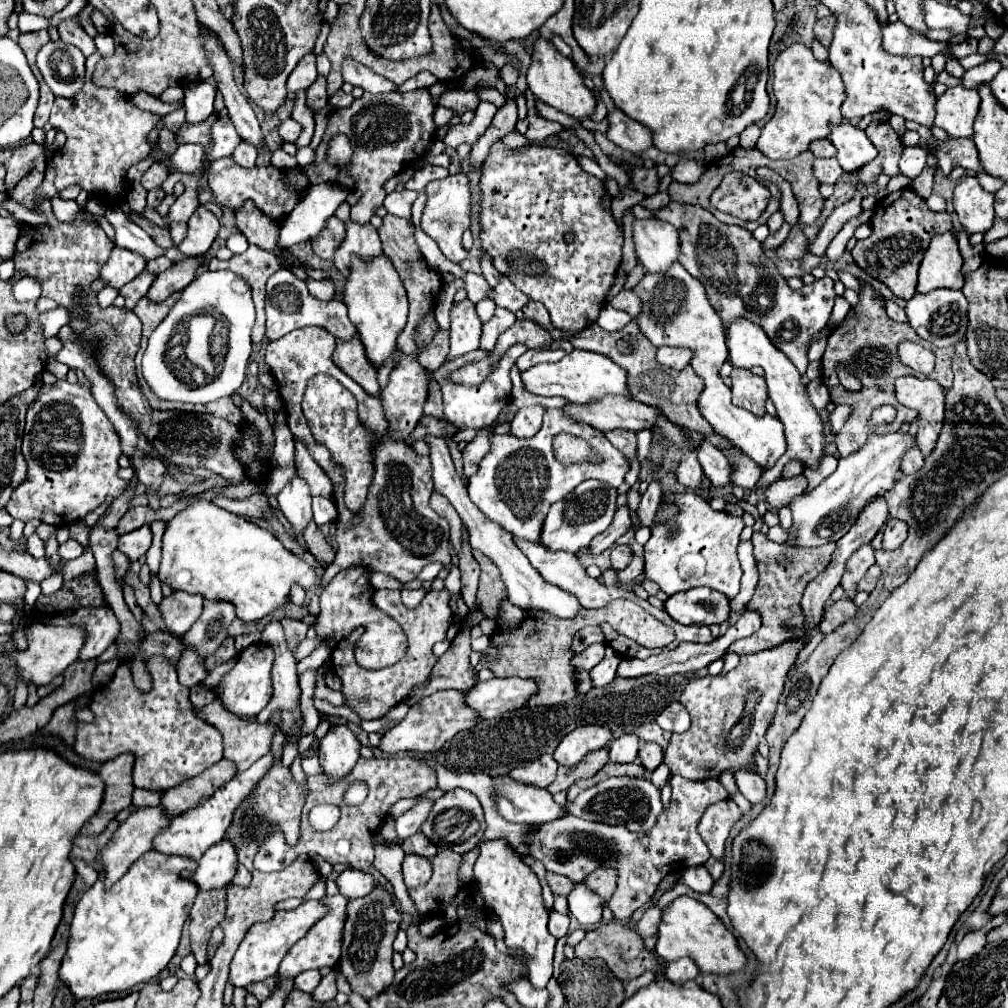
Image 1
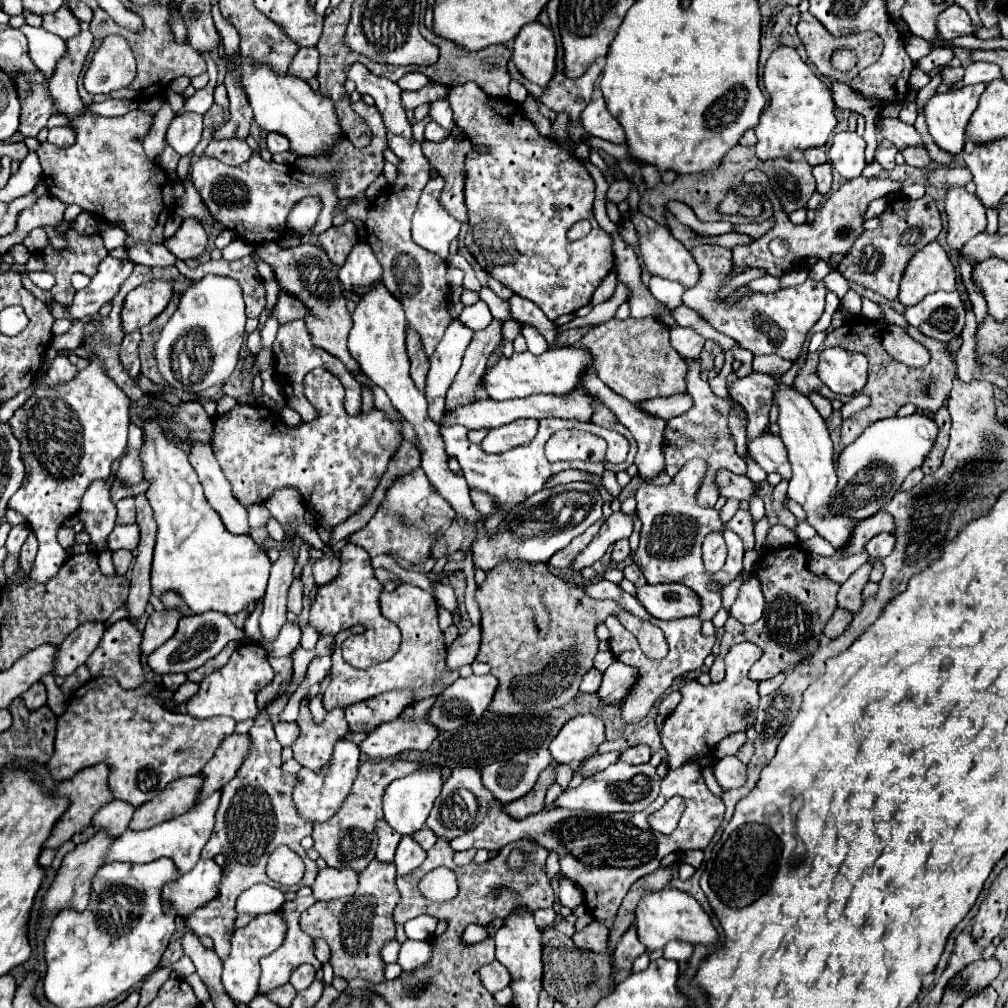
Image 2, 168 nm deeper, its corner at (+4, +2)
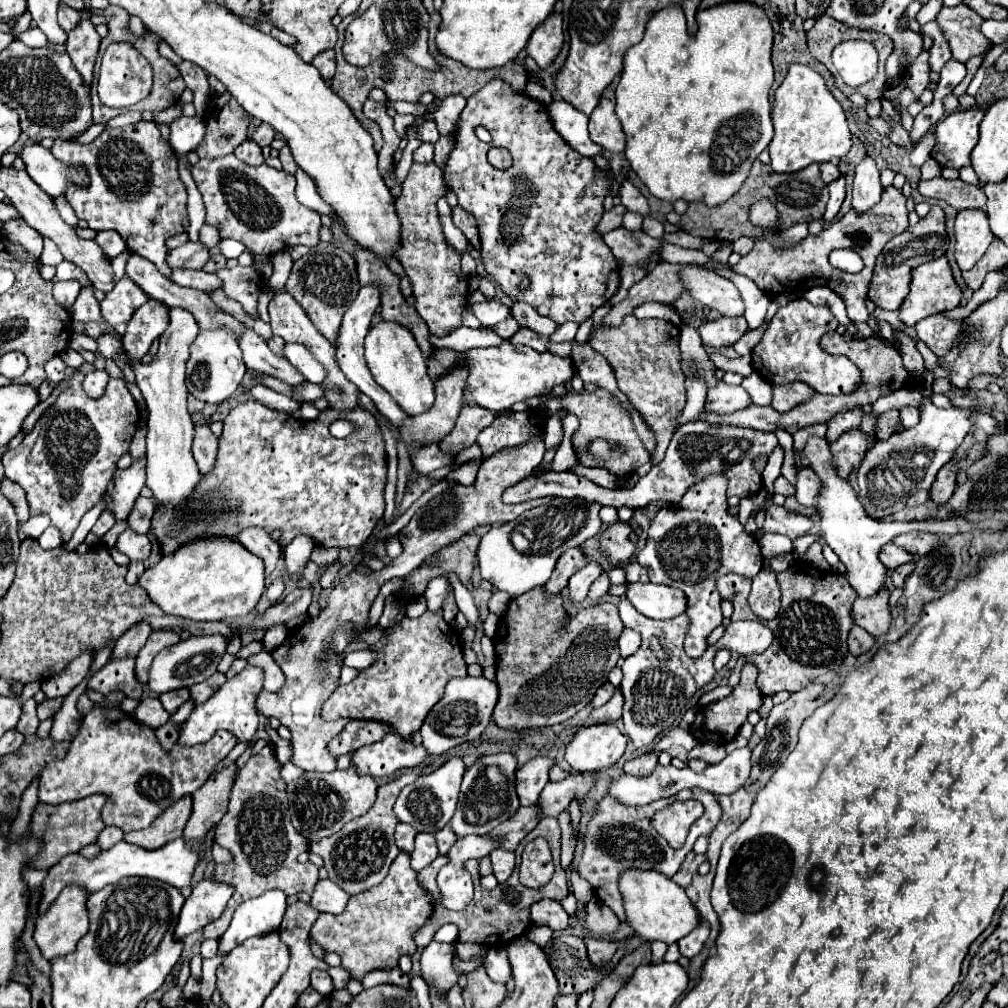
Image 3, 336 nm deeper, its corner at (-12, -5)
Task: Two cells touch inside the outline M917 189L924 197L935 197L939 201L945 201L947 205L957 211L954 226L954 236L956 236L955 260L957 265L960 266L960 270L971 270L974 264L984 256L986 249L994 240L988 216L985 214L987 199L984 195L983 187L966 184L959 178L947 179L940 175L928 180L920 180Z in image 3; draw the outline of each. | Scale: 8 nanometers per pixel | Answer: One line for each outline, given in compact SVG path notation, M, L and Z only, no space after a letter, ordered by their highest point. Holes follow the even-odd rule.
M943 176L920 180L917 189L924 197L935 197L945 201L956 211L976 209L985 211L987 199L982 186L966 184L959 178L947 179Z
M976 209L957 211L954 236L955 260L962 271L971 270L994 240L987 214Z

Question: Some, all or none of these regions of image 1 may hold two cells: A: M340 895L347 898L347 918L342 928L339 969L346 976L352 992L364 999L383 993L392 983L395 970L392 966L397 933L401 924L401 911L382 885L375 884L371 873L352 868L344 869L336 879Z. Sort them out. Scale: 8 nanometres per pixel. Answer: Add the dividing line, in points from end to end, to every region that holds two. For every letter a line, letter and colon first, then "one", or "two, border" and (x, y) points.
A: two, border (375, 884), (366, 895), (348, 900)

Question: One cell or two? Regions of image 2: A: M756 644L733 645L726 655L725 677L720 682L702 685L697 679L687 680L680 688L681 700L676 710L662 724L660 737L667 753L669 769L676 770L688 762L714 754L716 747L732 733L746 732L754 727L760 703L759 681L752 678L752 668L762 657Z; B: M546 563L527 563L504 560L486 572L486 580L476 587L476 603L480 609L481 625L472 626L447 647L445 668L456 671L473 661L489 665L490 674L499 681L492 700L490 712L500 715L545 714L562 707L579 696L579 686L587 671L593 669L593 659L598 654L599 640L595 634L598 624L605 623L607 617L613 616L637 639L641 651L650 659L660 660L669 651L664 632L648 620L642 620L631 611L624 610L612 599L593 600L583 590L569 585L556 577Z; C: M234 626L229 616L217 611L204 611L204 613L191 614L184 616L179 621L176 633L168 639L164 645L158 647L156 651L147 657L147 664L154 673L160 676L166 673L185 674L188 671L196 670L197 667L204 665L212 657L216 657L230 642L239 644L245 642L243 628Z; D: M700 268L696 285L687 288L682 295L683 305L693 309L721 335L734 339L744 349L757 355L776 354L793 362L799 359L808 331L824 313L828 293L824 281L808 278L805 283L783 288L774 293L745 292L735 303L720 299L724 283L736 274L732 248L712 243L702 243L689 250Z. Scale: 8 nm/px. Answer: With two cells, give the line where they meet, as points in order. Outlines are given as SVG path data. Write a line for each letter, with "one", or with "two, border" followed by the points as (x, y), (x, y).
A: one
B: two, border (480, 626), (480, 642), (474, 657), (475, 659)
C: one
D: one

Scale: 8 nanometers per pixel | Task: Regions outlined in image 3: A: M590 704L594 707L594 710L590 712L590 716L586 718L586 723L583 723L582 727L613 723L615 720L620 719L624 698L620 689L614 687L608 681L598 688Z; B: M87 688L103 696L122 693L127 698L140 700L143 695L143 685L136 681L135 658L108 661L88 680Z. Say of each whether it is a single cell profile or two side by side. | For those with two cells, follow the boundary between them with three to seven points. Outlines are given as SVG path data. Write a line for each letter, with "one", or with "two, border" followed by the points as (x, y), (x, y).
A: two, border (618, 688), (608, 701), (594, 709)
B: one

